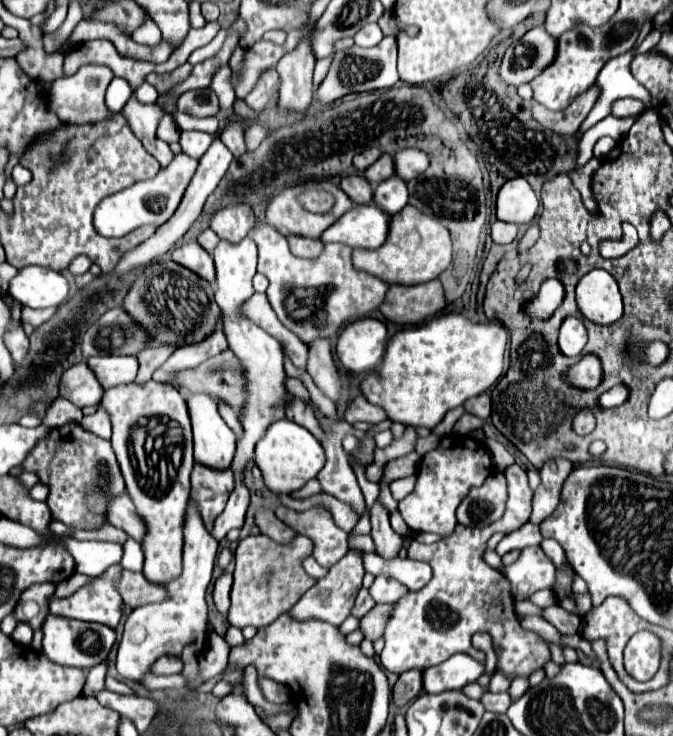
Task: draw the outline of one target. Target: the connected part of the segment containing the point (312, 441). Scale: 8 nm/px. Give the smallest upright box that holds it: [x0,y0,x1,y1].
[255,419,325,495]

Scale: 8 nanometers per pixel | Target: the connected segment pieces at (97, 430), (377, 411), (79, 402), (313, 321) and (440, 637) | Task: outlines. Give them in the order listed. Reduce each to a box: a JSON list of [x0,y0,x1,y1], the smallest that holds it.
[[83,407,111,439],[343,395,387,425],[59,361,103,409],[251,223,387,343],[381,465,551,681]]

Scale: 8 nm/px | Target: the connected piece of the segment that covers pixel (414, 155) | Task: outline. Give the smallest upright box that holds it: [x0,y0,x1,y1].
[393,149,429,181]

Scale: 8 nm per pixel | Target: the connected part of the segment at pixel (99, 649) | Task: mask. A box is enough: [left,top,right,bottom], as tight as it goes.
[43,613,115,669]

